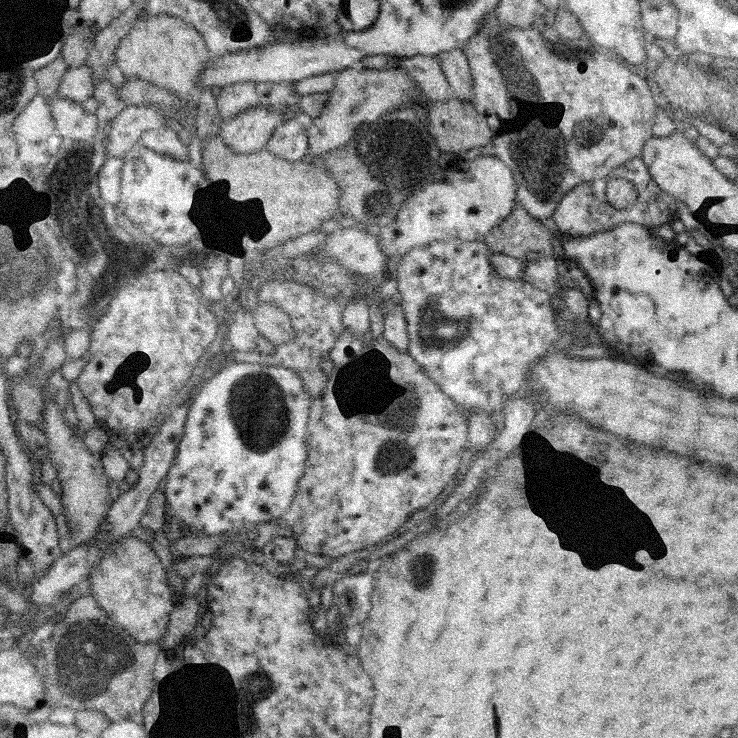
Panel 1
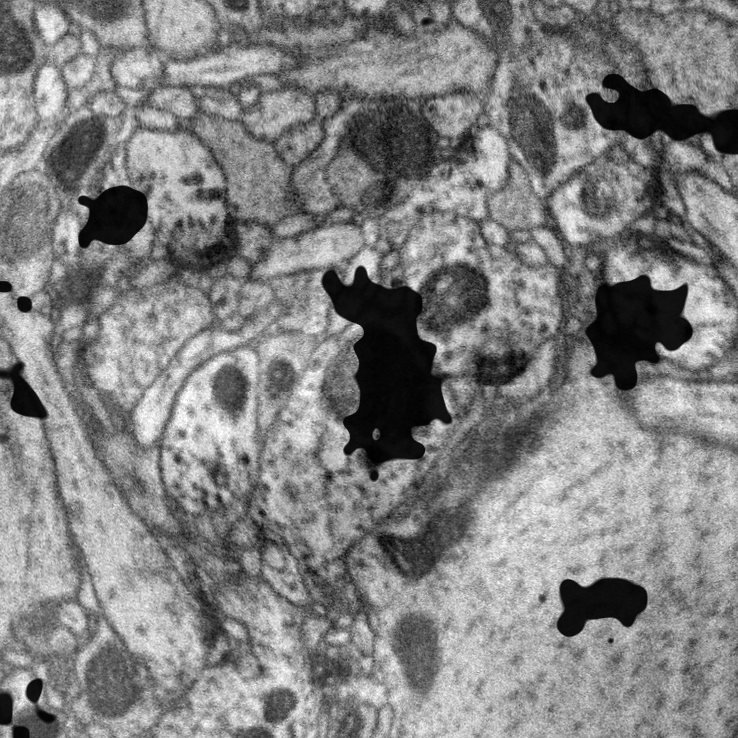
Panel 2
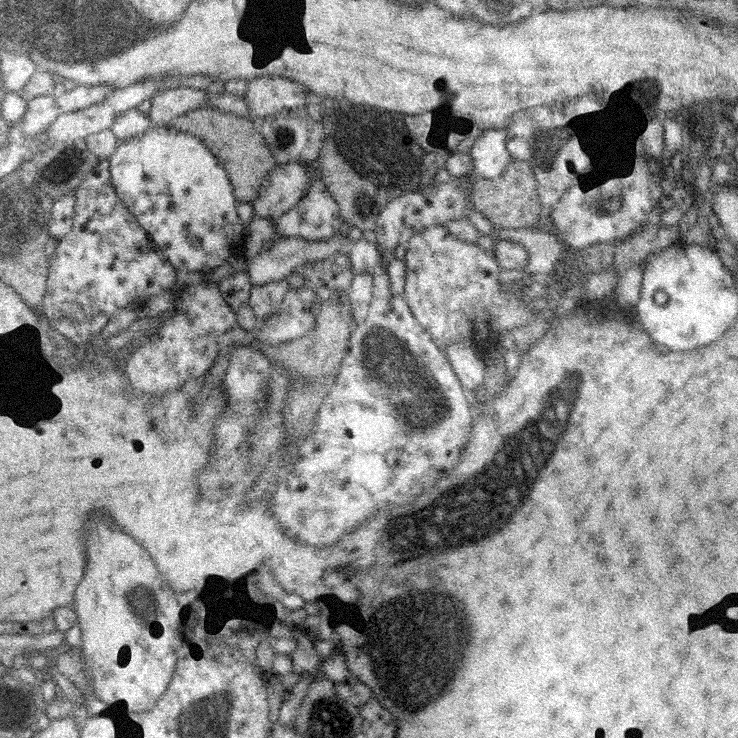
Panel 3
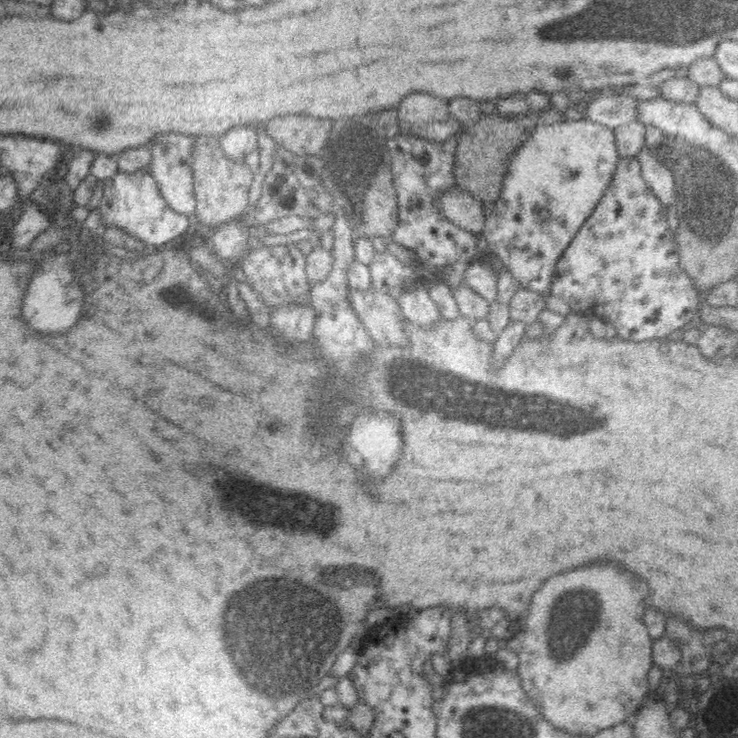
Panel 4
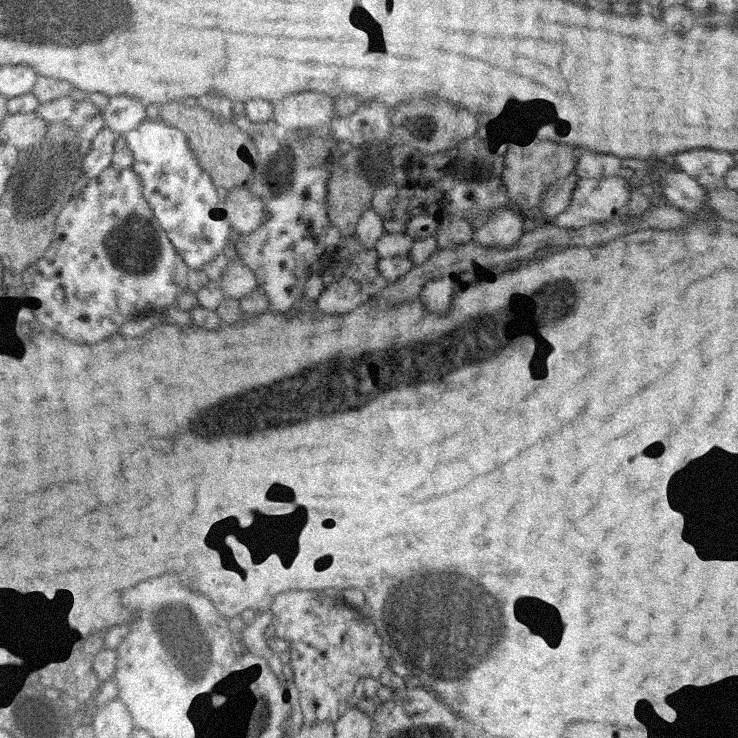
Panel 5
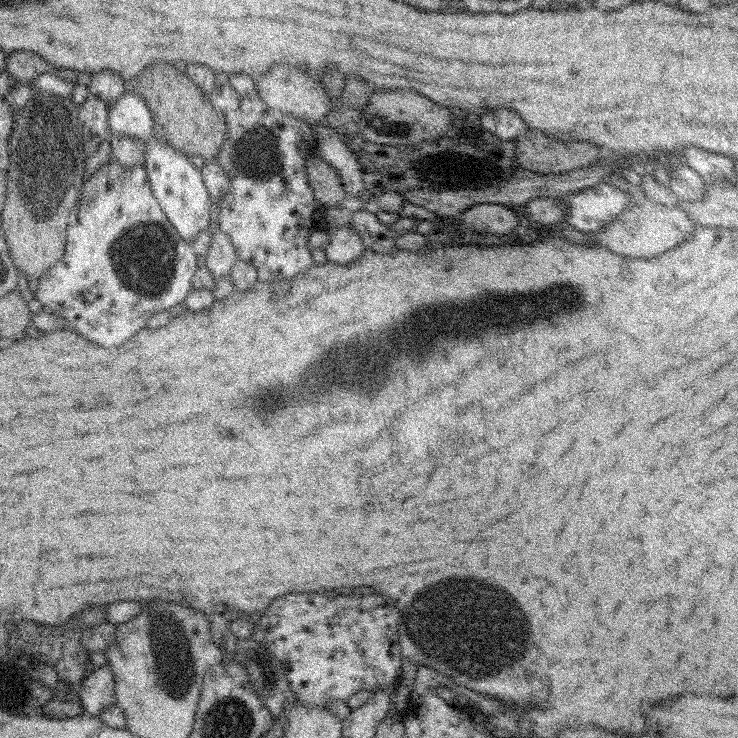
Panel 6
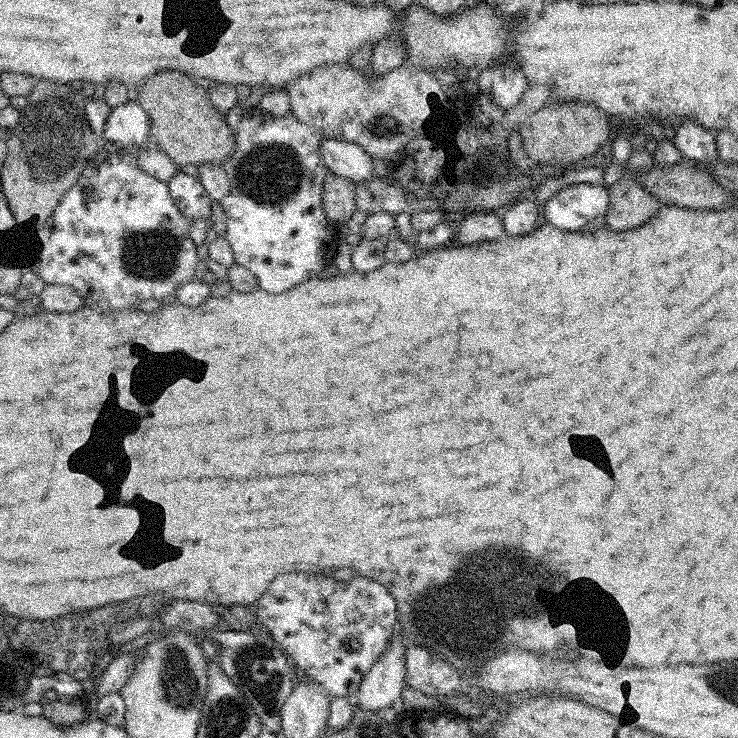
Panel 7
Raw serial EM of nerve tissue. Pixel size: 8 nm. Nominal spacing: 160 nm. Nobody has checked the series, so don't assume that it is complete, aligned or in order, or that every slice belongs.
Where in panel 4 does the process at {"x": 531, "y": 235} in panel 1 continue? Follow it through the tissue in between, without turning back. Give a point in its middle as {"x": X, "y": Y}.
{"x": 221, "y": 189}

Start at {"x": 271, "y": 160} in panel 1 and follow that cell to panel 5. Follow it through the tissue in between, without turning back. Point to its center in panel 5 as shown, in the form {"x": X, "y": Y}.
{"x": 228, "y": 155}

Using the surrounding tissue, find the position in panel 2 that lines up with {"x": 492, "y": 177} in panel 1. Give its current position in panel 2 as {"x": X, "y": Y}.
{"x": 490, "y": 157}

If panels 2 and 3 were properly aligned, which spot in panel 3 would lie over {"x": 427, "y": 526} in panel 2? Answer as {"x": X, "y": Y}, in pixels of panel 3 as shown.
{"x": 449, "y": 529}

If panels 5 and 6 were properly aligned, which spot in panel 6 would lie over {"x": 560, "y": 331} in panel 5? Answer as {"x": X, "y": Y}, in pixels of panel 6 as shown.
{"x": 571, "y": 328}

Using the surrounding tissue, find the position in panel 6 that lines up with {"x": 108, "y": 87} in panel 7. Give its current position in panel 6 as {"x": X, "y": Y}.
{"x": 103, "y": 66}

